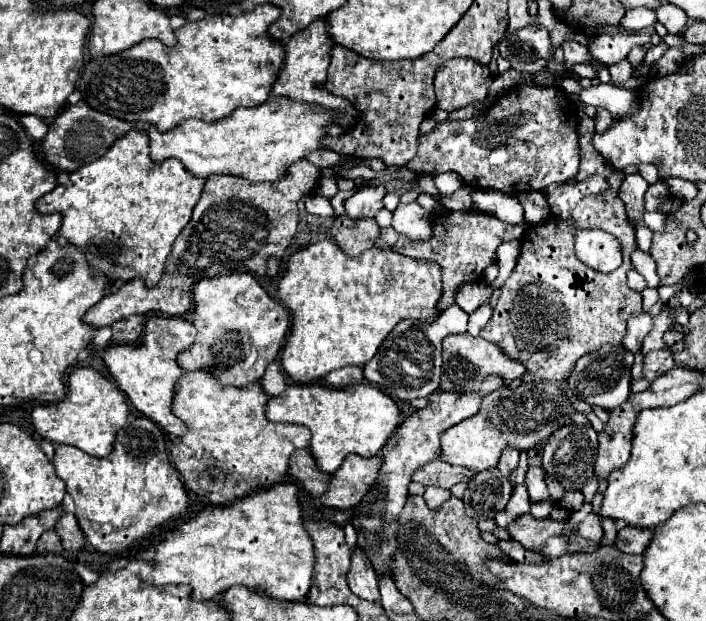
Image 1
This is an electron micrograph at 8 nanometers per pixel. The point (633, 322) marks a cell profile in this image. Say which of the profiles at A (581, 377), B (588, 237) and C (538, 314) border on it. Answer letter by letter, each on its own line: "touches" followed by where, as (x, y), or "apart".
A: touches (627, 348)
B: apart
C: touches (624, 324)

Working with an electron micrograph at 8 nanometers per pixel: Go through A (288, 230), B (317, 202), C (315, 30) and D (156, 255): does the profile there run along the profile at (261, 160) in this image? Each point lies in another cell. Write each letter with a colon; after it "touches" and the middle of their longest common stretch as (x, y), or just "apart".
A: touches (255, 181)
B: apart
C: touches (303, 102)
D: touches (167, 159)

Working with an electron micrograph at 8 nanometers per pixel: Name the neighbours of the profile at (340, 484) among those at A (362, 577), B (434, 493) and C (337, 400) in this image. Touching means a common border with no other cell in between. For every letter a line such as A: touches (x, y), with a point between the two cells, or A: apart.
A: apart
B: apart
C: touches (352, 454)

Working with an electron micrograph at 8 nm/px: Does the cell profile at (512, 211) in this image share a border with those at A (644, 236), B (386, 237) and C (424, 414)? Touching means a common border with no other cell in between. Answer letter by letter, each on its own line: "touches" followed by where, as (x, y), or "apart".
A: apart
B: apart
C: apart

